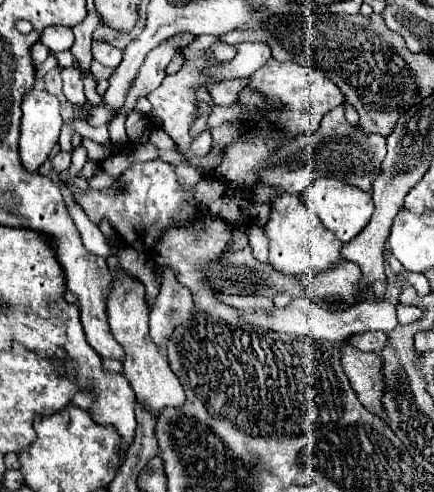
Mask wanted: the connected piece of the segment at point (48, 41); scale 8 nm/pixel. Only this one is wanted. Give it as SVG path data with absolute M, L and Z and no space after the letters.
M51 25L45 27L43 33L39 35L39 41L45 43L51 53L59 53L59 51L67 51L73 43L73 33L69 27L61 27L61 25Z

